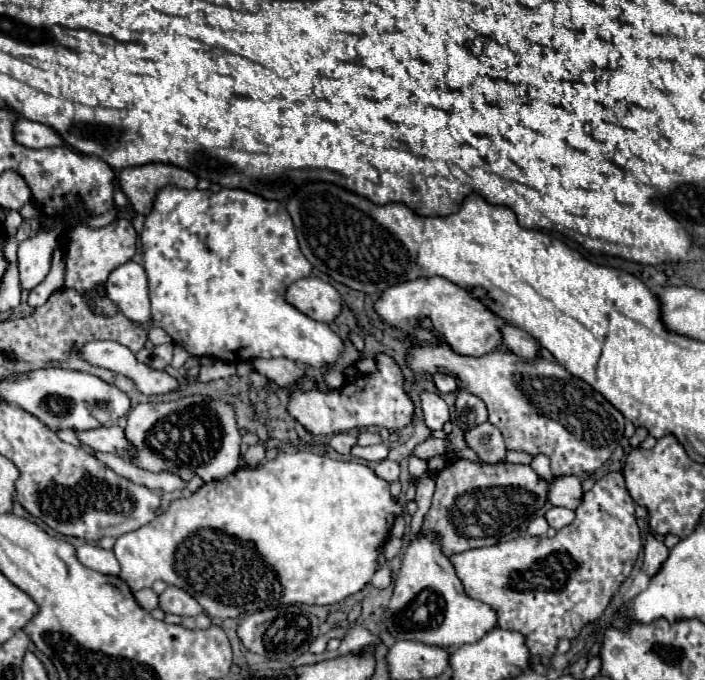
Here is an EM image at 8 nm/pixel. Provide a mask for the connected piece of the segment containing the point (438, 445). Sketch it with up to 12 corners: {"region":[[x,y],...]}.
{"region":[[427,437],[413,449],[413,457],[429,461],[435,455],[445,455],[447,439]]}

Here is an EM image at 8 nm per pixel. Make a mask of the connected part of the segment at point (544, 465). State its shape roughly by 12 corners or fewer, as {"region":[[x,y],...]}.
{"region":[[535,455],[531,467],[547,481],[553,481],[549,459]]}

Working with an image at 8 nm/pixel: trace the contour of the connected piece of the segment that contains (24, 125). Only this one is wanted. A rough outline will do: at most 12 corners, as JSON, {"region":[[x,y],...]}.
{"region":[[29,119],[15,123],[15,141],[31,147],[61,147],[59,133]]}

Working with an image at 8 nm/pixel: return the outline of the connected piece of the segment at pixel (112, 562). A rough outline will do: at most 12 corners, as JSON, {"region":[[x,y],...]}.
{"region":[[85,543],[77,559],[99,573],[119,575],[113,551]]}

